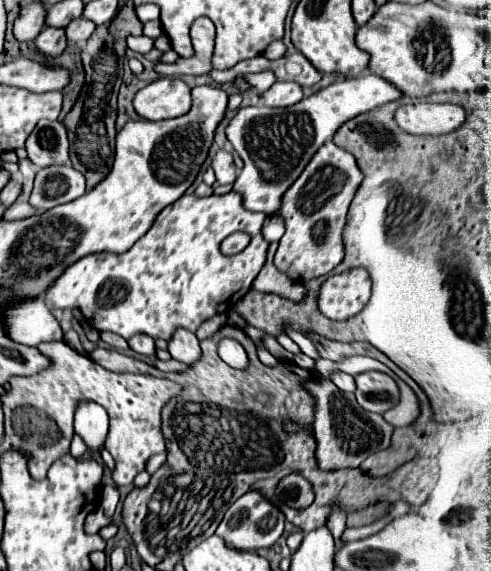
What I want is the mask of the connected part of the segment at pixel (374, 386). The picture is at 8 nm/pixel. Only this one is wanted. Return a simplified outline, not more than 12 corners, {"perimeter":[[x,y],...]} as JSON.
{"perimeter":[[387,373],[355,377],[359,405],[385,413],[399,403],[399,387]]}

